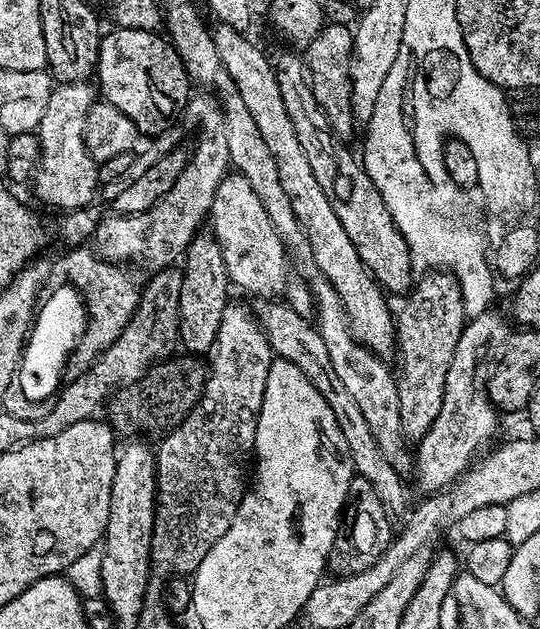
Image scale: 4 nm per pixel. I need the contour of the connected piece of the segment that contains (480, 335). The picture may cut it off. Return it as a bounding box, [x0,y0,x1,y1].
[413,310,510,496]

